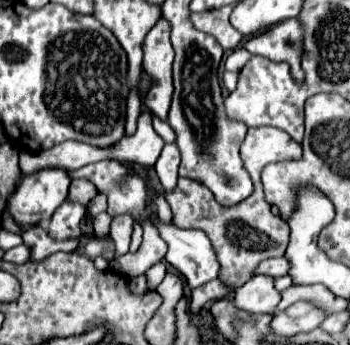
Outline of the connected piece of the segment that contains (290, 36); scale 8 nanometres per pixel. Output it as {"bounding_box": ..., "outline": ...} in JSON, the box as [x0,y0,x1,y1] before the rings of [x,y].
{"bounding_box":[243,18,305,76],"outline":[[[299,18],[285,20],[281,24],[275,24],[265,34],[259,34],[243,44],[251,54],[265,56],[273,62],[287,62],[291,66],[291,72],[297,76],[301,58],[305,54],[303,50],[303,30]]]}

